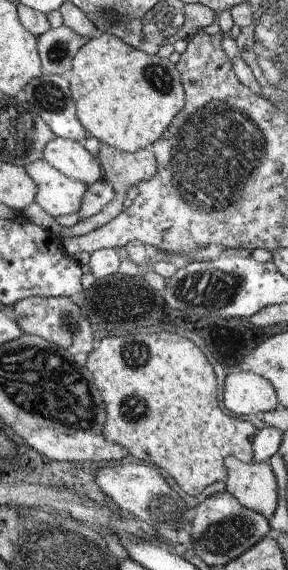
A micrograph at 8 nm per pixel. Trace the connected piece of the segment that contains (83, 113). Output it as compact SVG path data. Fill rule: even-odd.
M99 33L78 50L67 79L70 81L71 96L78 106L79 119L88 130L88 136L96 136L101 143L131 153L151 148L185 103L181 74L174 63L159 55L146 54L110 33Z

